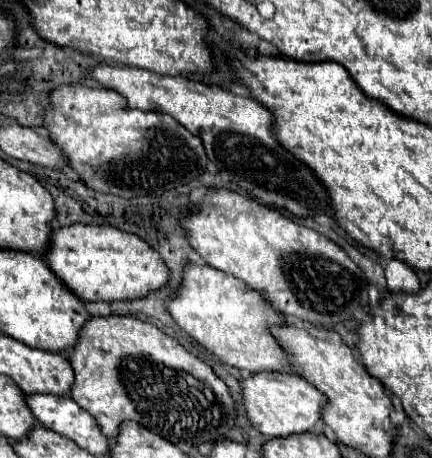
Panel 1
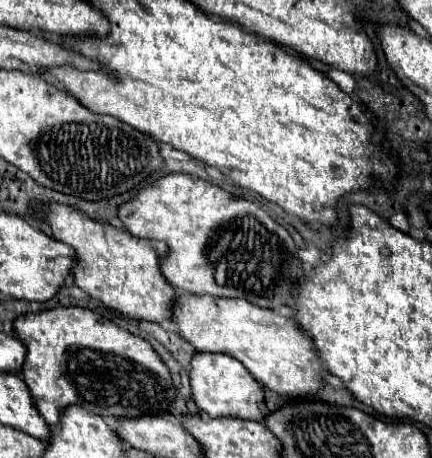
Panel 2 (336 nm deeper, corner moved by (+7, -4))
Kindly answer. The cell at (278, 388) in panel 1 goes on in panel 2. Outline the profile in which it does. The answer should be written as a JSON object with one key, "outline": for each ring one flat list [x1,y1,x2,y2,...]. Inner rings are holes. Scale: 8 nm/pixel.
{"outline":[[195,353,191,359,189,381,193,401,209,417,239,417,251,421,263,419,263,411,259,407,263,401,261,383,255,381,255,377,237,359,221,353]]}

